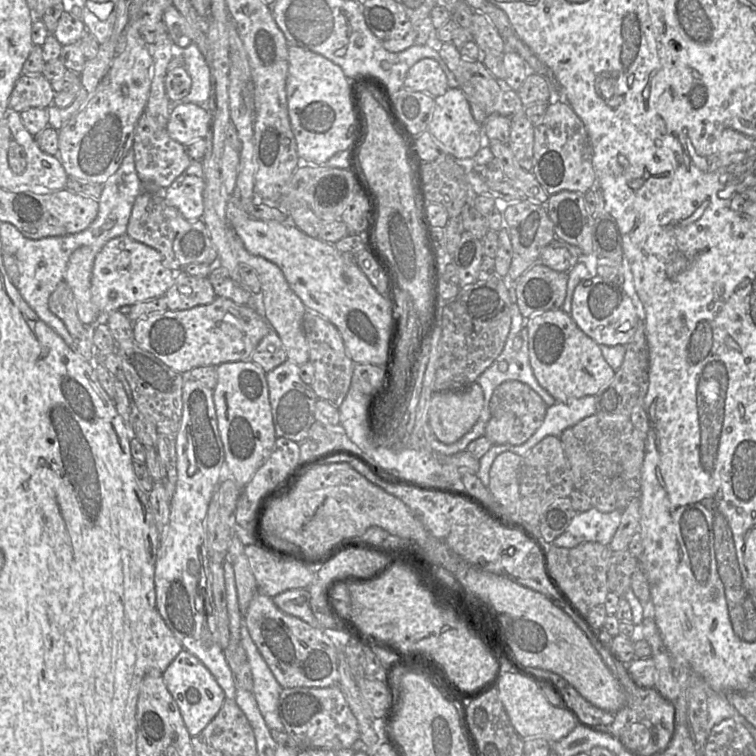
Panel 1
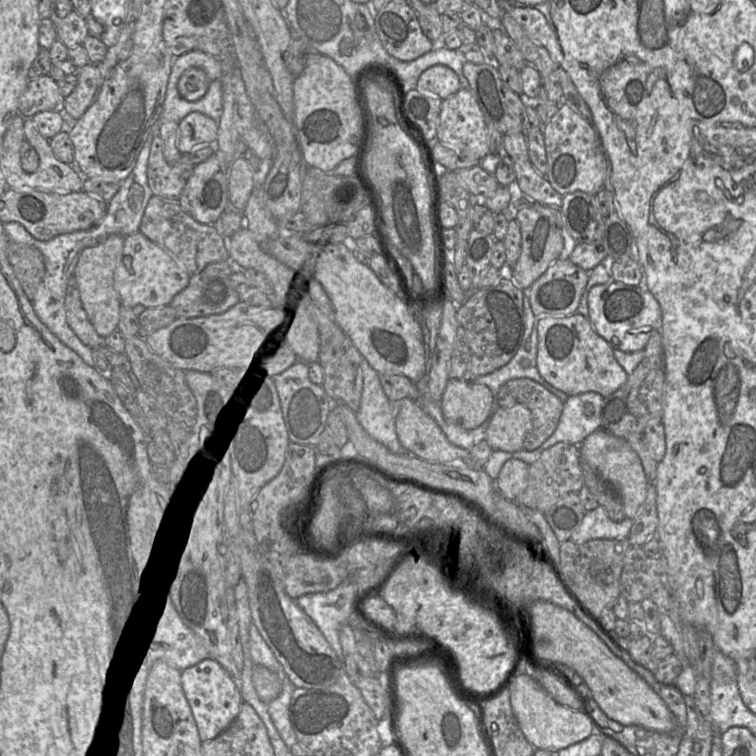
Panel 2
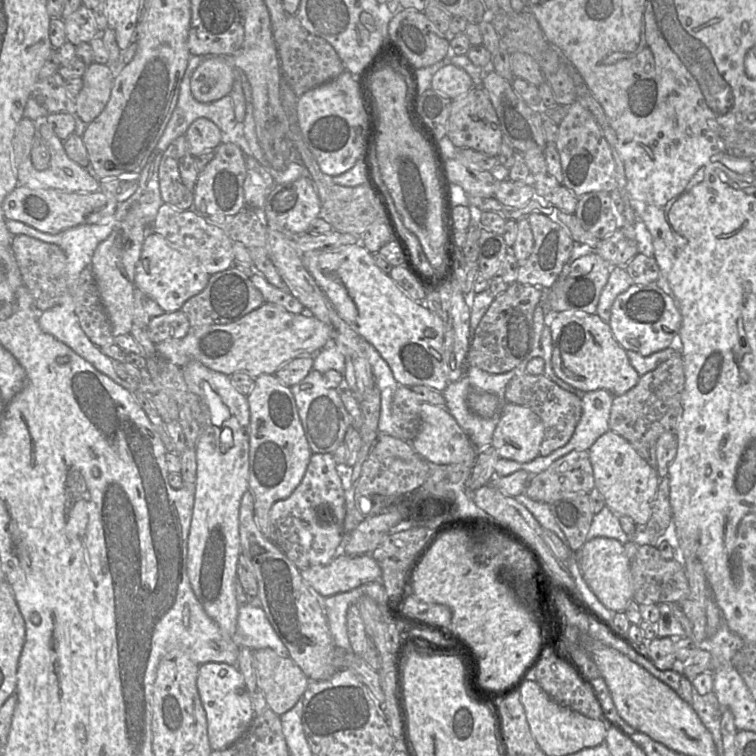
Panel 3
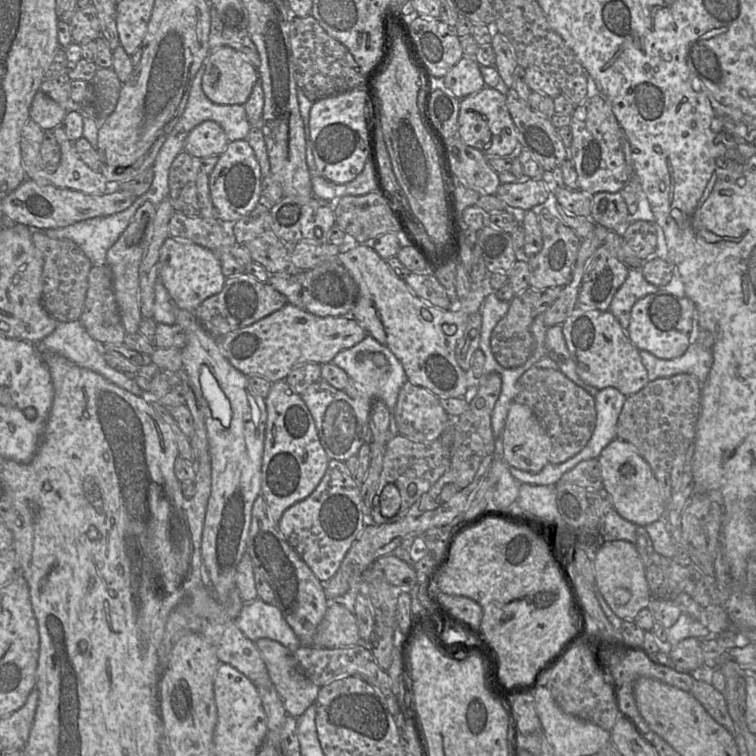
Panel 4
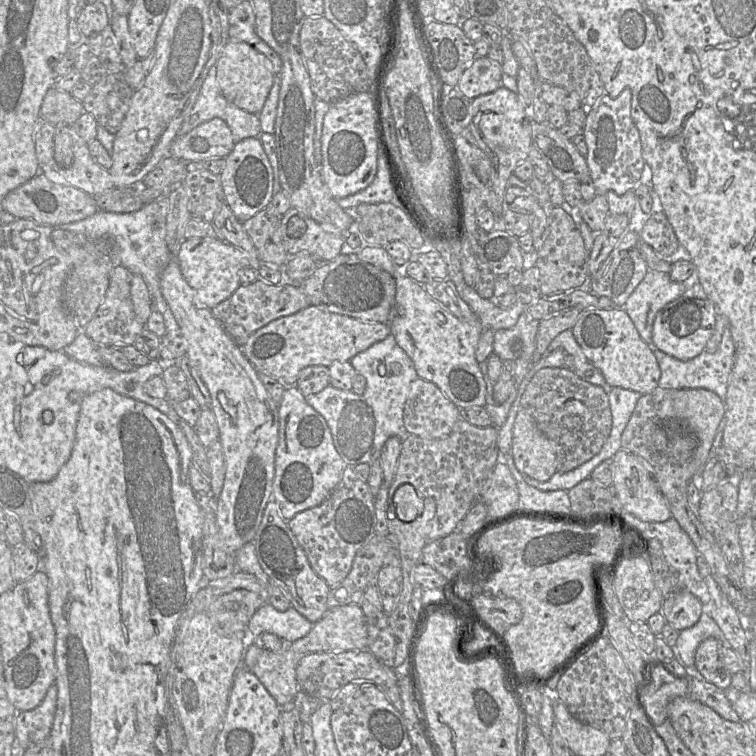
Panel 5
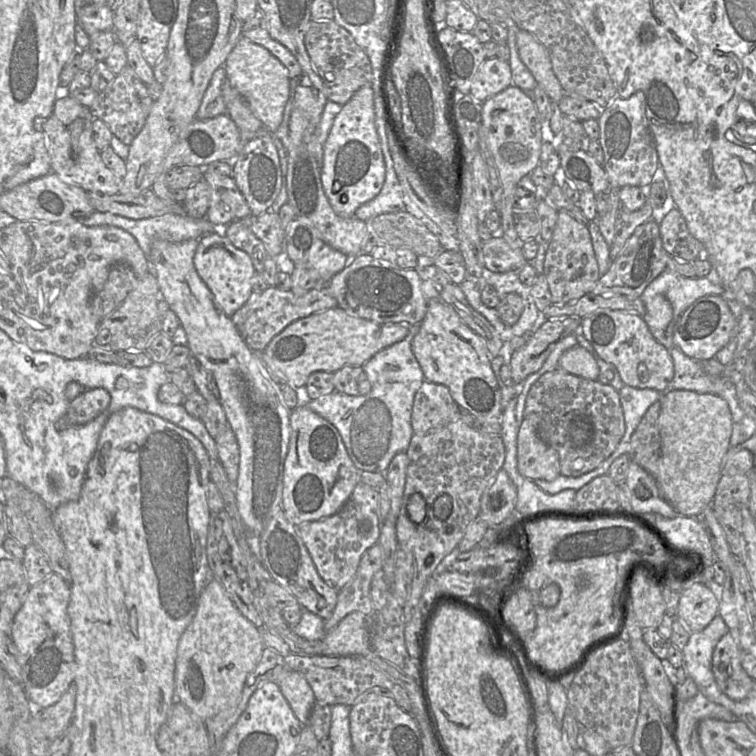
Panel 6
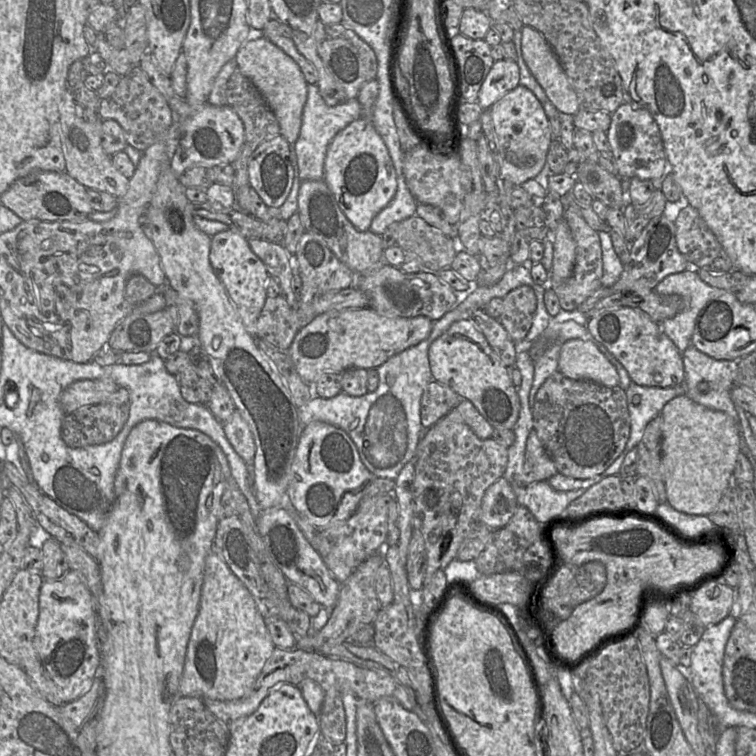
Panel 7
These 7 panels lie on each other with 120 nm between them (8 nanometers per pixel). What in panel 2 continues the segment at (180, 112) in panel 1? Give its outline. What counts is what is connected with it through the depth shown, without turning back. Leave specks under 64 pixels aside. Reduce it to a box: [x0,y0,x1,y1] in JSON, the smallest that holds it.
[177,112,218,154]

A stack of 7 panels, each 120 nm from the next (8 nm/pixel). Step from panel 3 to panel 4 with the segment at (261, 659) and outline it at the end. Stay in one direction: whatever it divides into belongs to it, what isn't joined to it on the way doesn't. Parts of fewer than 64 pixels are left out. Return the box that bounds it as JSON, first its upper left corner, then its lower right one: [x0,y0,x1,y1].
[255,638,320,718]

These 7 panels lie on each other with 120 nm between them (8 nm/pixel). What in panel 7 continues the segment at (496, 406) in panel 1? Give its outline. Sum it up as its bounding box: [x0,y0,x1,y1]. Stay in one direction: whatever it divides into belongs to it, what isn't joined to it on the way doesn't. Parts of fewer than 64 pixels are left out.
[531,371,630,479]

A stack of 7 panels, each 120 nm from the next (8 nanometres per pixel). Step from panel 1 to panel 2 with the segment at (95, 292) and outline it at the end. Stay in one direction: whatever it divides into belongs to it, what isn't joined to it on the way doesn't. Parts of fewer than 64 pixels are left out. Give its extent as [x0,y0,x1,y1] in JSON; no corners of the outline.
[114,232,190,308]

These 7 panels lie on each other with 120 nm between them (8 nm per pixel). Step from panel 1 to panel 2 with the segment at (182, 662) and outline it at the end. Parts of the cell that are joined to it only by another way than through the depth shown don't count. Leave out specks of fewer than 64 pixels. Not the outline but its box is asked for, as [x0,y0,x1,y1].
[181,658,243,742]

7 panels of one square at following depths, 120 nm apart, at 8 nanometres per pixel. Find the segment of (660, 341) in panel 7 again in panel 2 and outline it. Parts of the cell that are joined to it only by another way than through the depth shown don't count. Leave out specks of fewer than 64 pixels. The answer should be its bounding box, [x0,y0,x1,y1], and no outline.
[536,313,628,397]

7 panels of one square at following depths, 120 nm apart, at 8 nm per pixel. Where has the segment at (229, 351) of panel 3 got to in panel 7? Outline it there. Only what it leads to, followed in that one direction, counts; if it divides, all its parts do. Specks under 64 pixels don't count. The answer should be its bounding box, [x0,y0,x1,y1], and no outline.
[288,307,433,383]

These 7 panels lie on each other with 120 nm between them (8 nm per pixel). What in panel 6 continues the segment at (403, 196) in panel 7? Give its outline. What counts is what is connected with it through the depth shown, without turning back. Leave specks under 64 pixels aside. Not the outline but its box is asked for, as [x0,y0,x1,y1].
[354,153,405,222]

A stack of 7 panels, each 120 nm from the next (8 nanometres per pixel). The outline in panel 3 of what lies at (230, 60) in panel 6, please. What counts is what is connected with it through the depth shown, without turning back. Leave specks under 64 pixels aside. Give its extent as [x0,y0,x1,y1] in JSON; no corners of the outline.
[190,56,234,103]

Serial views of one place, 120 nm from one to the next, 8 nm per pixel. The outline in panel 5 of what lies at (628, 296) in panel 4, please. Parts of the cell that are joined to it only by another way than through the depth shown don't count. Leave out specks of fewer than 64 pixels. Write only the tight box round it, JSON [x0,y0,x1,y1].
[623,270,685,345]

